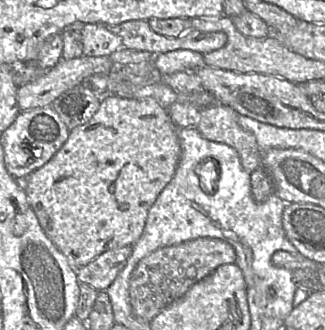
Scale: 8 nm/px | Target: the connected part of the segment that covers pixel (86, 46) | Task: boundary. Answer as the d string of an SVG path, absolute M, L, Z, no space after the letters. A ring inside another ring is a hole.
M84 24L81 36L83 56L109 56L123 48L122 39L102 24Z

